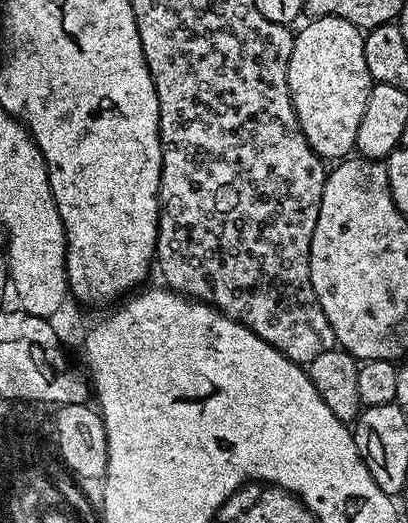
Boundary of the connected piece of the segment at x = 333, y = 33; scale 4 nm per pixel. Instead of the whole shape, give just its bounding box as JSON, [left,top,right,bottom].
[288,18,372,160]

